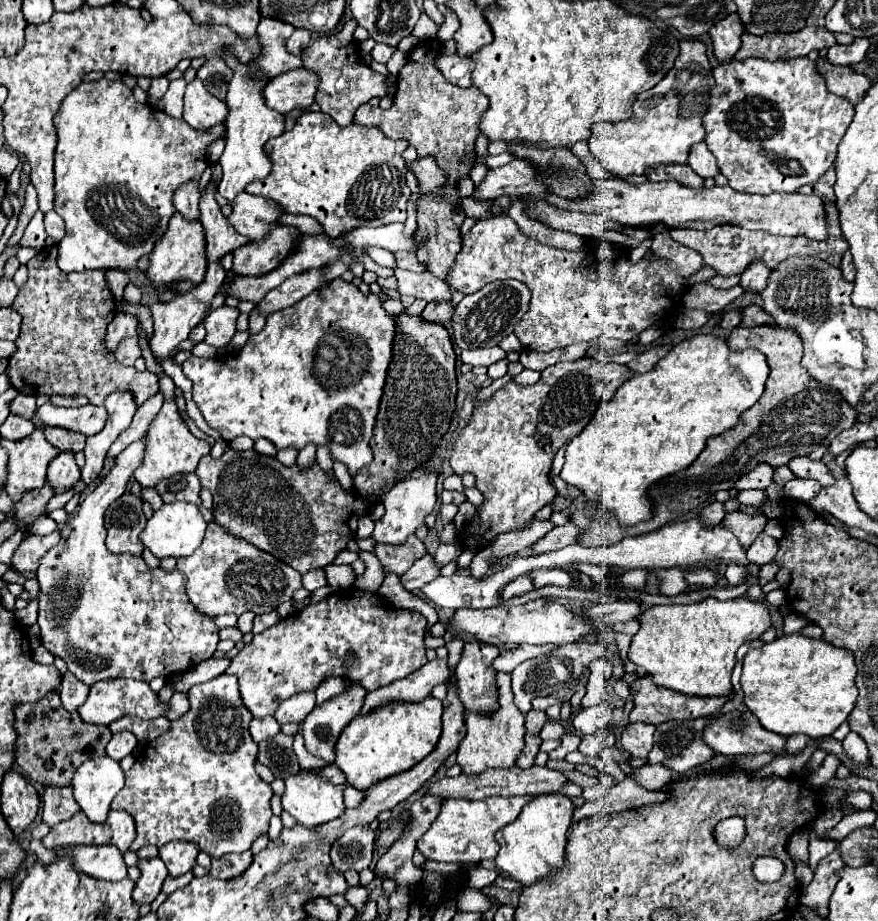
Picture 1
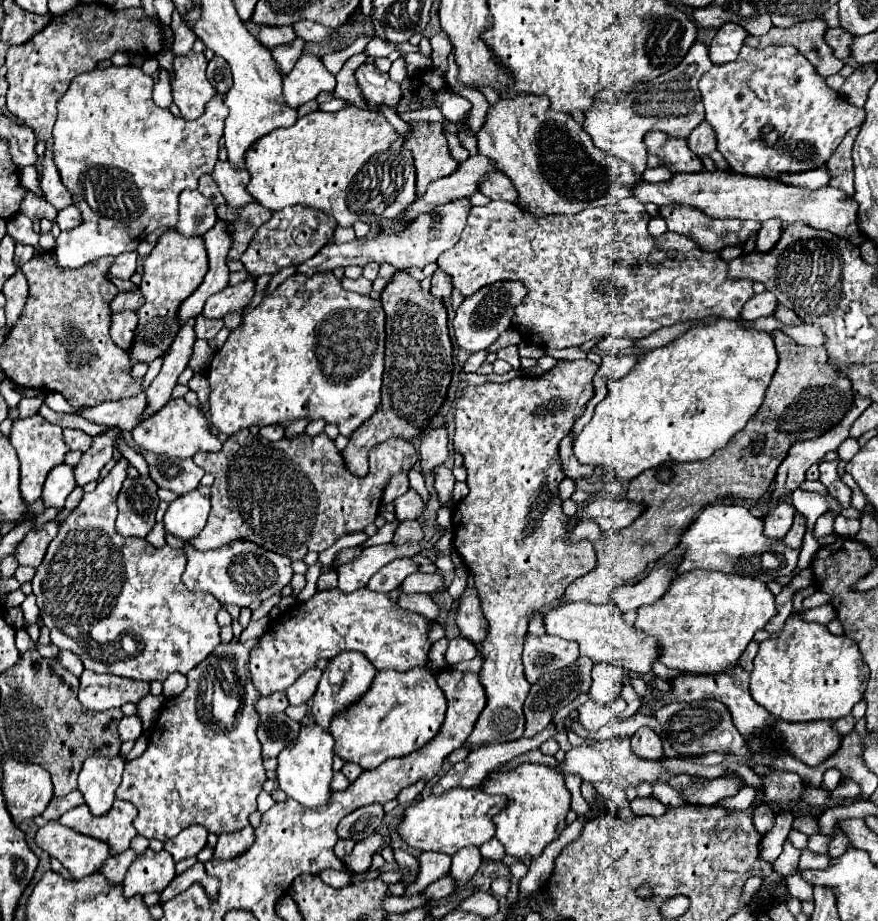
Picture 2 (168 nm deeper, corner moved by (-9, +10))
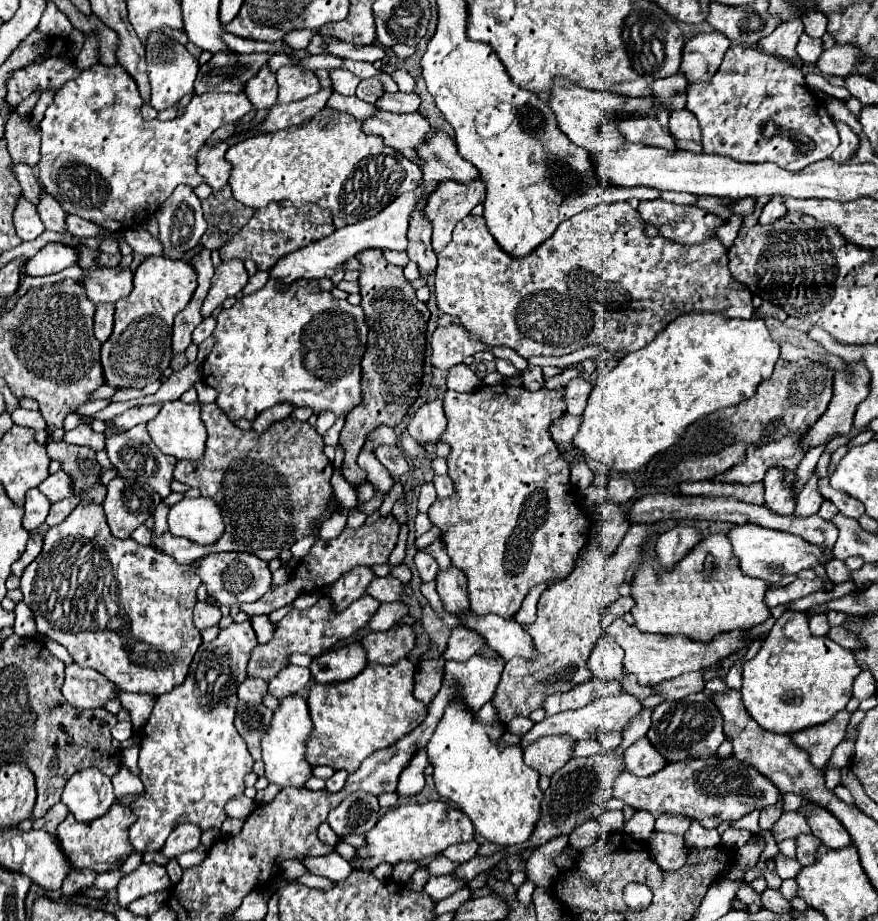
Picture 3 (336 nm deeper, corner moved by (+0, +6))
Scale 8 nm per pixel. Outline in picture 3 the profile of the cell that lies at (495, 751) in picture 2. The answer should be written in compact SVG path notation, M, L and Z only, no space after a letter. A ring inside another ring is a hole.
M627 692L597 698L589 706L583 706L581 710L569 710L569 712L561 712L561 714L555 714L555 716L545 716L543 722L535 724L523 736L519 746L523 748L523 746L531 744L533 740L537 740L541 736L547 736L547 734L571 734L577 740L583 740L583 738L597 738L601 732L623 732L623 728L627 726L629 718L633 718L633 714L639 714L643 708L645 706L641 704L641 700L637 696L633 696L633 694L627 694Z

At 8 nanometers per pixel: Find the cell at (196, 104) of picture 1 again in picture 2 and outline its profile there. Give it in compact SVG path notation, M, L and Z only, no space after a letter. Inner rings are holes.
M188 52L184 58L174 58L176 80L172 80L172 96L186 120L200 118L206 102L218 94L206 78L206 66L204 54Z

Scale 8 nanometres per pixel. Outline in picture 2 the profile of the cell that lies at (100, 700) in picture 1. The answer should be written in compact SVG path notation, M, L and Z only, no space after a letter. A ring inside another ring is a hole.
M84 670L80 676L78 700L88 710L122 708L128 702L140 702L150 694L150 682L136 682L134 678L118 678L112 674L96 674Z

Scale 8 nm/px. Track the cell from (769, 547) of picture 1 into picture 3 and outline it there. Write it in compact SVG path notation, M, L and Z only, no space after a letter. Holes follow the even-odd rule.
M769 468L765 474L765 506L775 514L793 514L795 510L795 496L783 484L785 468Z

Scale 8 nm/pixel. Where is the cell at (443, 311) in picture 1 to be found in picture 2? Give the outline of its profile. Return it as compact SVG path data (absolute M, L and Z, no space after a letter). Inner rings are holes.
M436 270L436 274L432 276L430 294L434 294L436 298L450 298L452 296L452 282L450 282L450 276L446 272Z

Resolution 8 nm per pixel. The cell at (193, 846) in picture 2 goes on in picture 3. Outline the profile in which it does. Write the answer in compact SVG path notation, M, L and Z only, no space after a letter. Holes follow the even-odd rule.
M183 822L181 826L177 826L177 830L173 830L173 834L167 838L165 846L163 846L163 854L169 858L177 858L189 850L195 850L199 846L199 838L201 838L201 828L193 826L191 822Z

